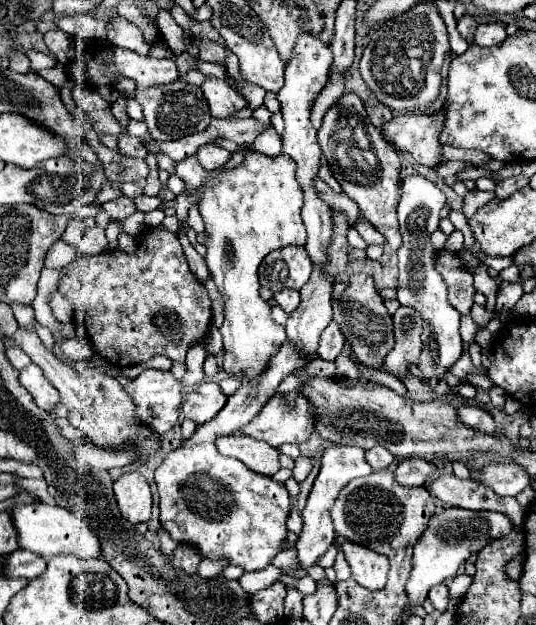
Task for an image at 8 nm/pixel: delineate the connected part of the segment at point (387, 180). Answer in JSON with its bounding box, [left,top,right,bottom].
[319,94,401,250]

